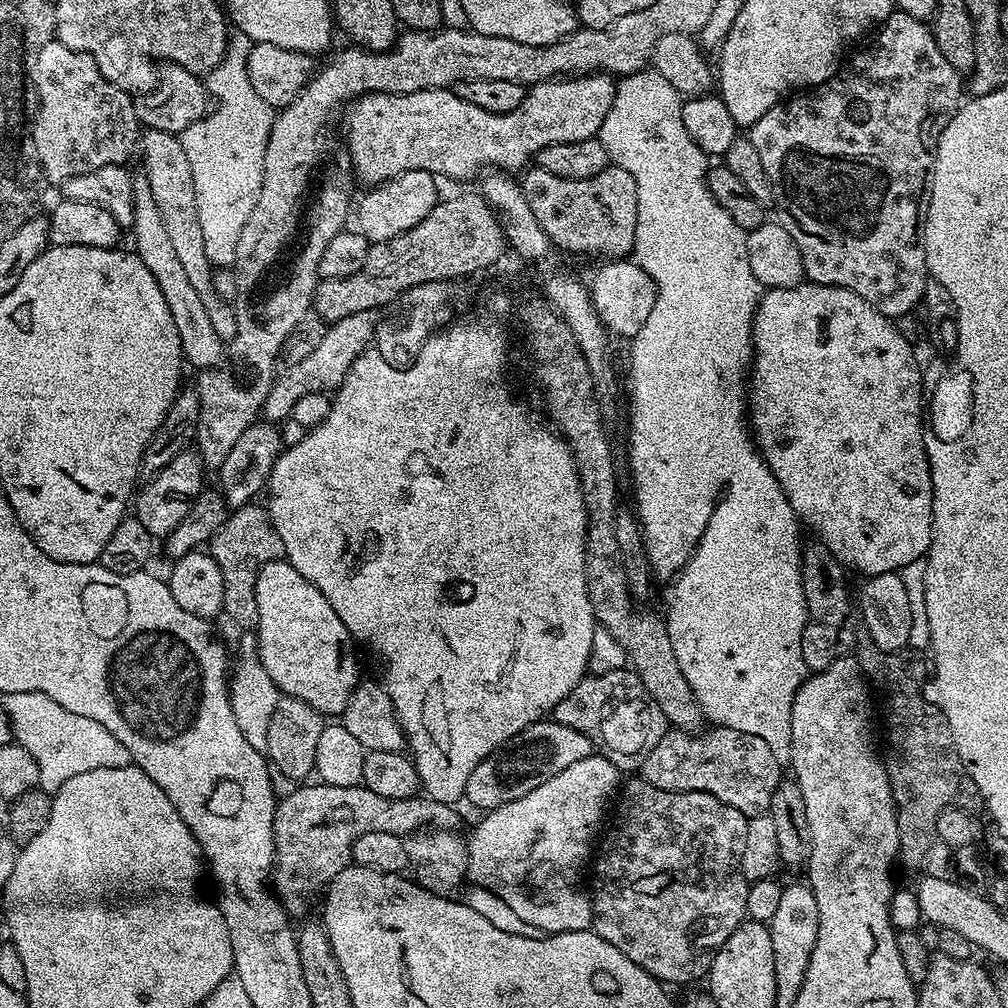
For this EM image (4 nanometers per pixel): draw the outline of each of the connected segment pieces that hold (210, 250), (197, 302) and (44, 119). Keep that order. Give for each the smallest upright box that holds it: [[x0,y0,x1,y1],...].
[[179,34,274,266],[130,174,226,370],[30,39,142,182]]

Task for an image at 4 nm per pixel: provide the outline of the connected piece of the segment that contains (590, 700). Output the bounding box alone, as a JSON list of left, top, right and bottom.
[550,667,670,774]

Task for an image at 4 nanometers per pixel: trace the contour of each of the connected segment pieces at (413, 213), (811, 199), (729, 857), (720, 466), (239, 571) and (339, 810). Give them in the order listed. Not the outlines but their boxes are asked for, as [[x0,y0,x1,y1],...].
[[354,170,442,242],[746,11,962,318],[590,778,749,986],[599,70,808,748],[210,502,284,630],[271,782,456,917]]

